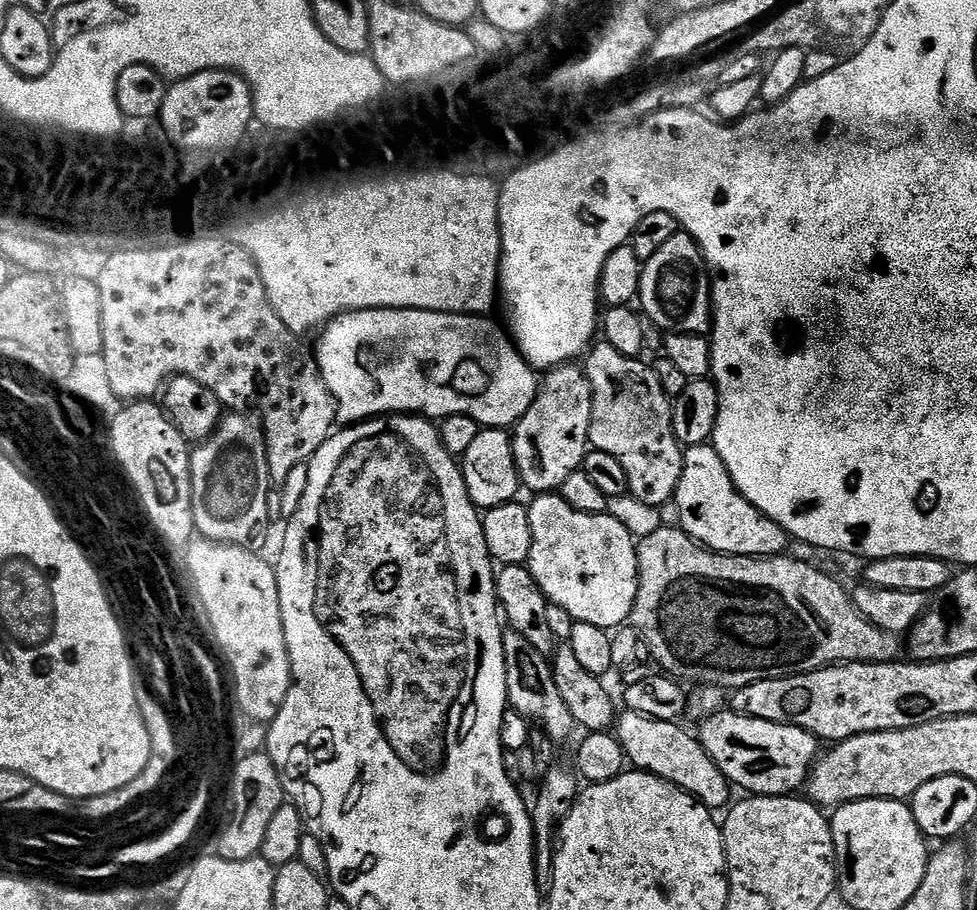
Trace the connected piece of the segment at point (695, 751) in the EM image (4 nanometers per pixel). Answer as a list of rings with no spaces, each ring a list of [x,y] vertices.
[[[624,710],[619,713],[614,725],[614,735],[624,748],[627,763],[633,769],[649,772],[678,786],[707,808],[727,809],[733,799],[733,785],[728,783],[722,770],[710,758],[710,754],[706,754],[699,739],[693,733],[691,736],[686,729],[679,728],[680,726],[670,720],[655,720],[649,716],[639,716],[637,712]]]

